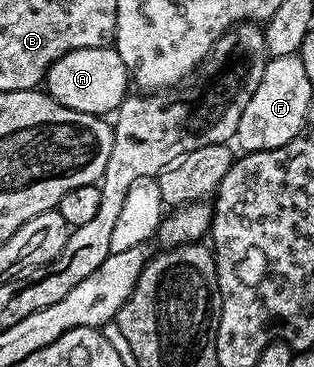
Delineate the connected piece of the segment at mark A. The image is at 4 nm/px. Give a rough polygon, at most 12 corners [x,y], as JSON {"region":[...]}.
{"region":[[116,47],[71,50],[43,88],[71,110],[105,118],[130,95]]}

